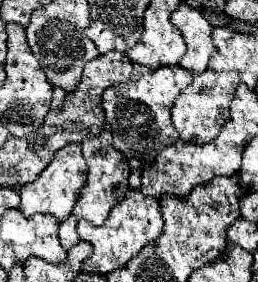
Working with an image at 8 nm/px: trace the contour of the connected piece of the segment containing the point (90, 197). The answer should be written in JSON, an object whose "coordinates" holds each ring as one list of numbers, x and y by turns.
{"coordinates":[[107,123,103,125,103,131,95,137,87,137,81,145,83,145,83,157,87,161,87,185,83,187,81,191,81,197,71,213,71,217,67,217,65,221,61,221,59,225,59,239,61,239,61,245,65,249,73,247,75,245,75,223,79,219,87,219,89,223,93,225,103,225,111,207,123,199,125,191,129,189,127,185,127,177,129,177,129,167,127,167,127,161,123,159,123,155,119,155,119,151,115,151,115,147,111,147,111,139,113,135,111,133,105,133,109,131]]}

